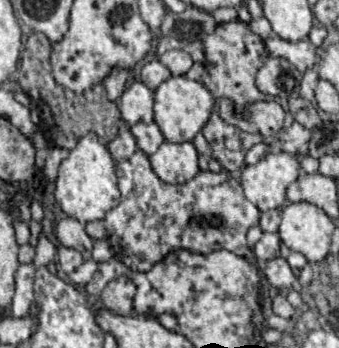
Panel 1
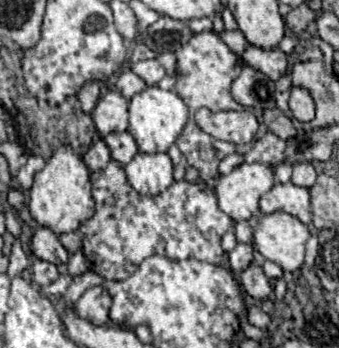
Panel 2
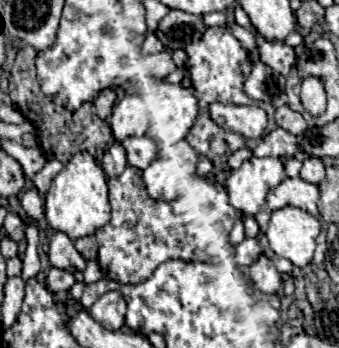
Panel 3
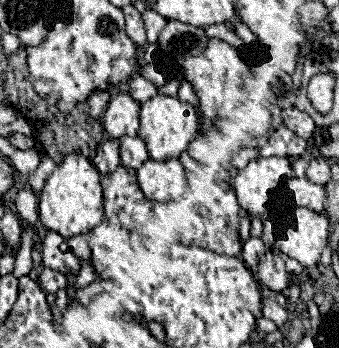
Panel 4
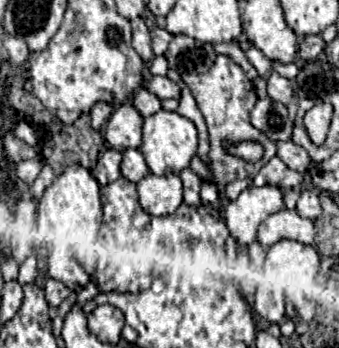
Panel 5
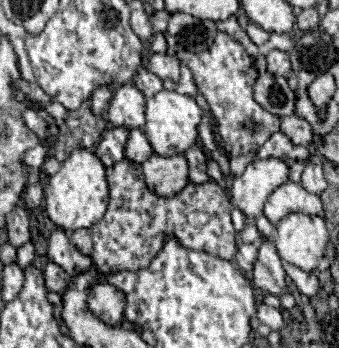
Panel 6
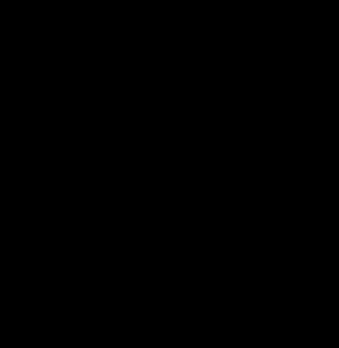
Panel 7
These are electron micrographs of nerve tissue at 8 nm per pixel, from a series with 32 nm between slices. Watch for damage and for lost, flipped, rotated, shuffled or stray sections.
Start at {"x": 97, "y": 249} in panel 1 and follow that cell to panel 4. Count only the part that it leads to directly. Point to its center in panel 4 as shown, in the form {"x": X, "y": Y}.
{"x": 86, "y": 275}

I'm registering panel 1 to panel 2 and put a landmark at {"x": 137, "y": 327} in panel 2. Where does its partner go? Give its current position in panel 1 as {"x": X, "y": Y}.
{"x": 162, "y": 316}

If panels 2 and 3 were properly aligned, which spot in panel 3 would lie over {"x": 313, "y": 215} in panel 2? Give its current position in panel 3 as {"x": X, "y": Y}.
{"x": 323, "y": 211}

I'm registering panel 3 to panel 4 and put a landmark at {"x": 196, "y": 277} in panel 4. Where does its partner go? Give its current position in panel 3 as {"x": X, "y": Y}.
{"x": 195, "y": 289}

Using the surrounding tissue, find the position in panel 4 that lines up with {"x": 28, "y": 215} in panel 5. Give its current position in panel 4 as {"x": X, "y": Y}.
{"x": 31, "y": 204}

